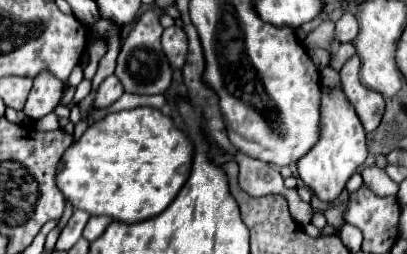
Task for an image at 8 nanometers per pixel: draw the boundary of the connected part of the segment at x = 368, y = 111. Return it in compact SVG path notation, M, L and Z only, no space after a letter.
M353 56L351 60L347 60L347 64L341 68L341 82L343 82L343 92L347 96L347 100L351 102L351 106L355 108L365 132L373 132L383 116L383 106L385 100L383 96L375 94L373 90L367 90L361 82L359 82L359 58Z

